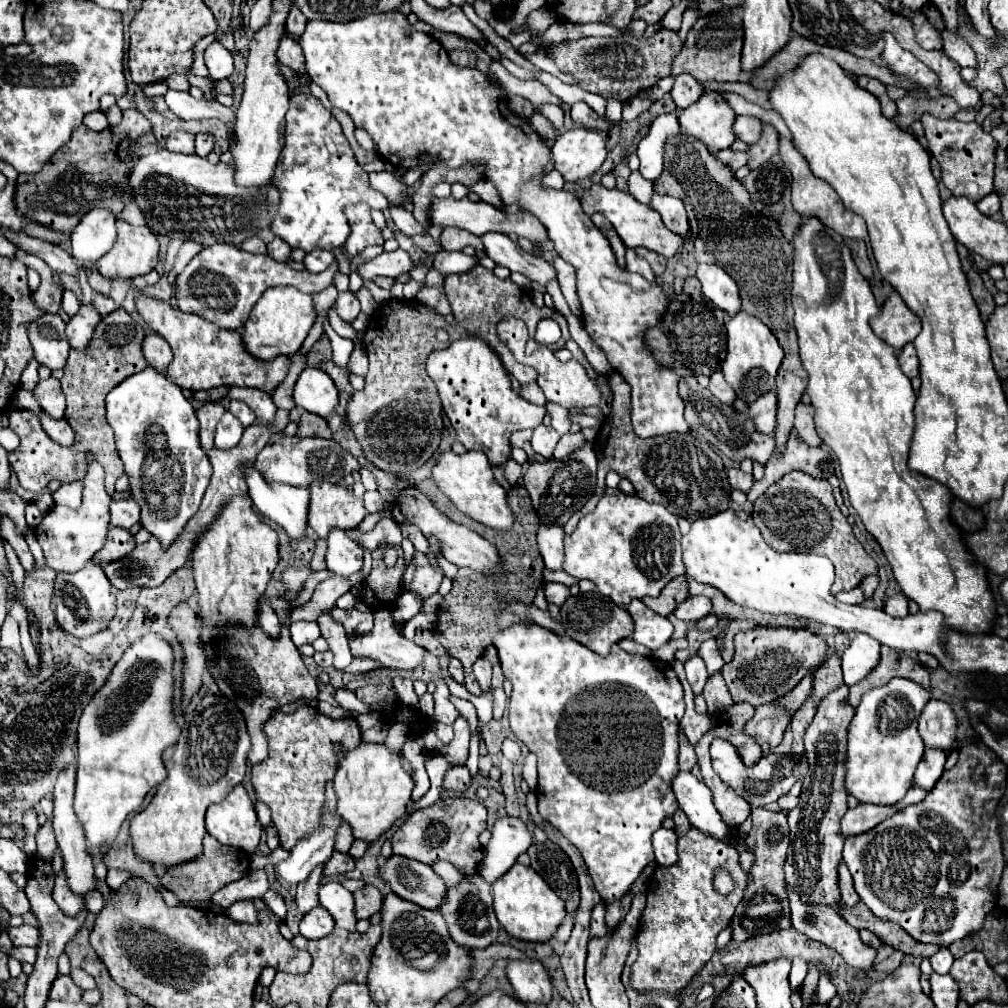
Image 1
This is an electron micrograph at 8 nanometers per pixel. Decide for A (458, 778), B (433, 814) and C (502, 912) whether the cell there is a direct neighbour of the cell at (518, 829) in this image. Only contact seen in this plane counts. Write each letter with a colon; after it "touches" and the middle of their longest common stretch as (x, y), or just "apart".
A: apart
B: touches (481, 860)
C: touches (503, 873)

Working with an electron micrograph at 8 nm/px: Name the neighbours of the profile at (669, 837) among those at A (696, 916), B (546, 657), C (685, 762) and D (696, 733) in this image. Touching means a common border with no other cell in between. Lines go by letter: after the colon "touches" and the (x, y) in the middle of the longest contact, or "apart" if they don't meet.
A: touches (676, 853)
B: touches (652, 844)
C: apart
D: apart

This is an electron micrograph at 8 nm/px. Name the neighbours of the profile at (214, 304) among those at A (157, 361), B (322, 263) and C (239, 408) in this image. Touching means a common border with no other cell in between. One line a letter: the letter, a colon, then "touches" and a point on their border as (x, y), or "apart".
A: apart
B: touches (321, 271)
C: apart

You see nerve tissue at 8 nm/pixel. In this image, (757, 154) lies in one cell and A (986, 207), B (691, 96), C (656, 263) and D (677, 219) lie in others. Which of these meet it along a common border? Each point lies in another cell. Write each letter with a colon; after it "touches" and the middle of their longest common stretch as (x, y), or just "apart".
A: apart
B: apart
C: apart
D: apart

